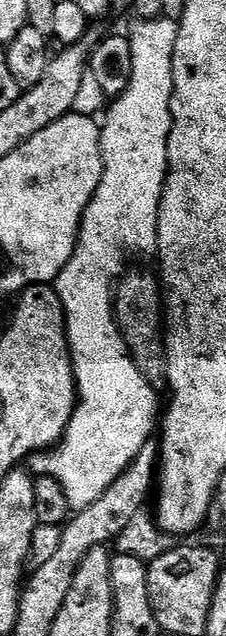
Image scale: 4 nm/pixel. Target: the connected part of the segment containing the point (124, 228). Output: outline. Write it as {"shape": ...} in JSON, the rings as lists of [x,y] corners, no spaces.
{"shape":[[[164,17],[160,19],[137,19],[134,24],[134,27],[130,31],[127,31],[127,38],[131,45],[131,82],[128,83],[127,89],[123,89],[121,95],[118,95],[116,99],[108,104],[109,112],[105,115],[105,123],[103,119],[103,122],[100,124],[103,177],[99,181],[99,189],[95,189],[95,193],[91,197],[89,207],[85,210],[85,216],[81,218],[81,231],[77,234],[75,253],[71,257],[71,261],[67,261],[65,268],[57,274],[55,280],[55,286],[59,293],[59,301],[63,301],[63,309],[65,310],[65,336],[69,338],[69,352],[73,358],[73,376],[77,382],[77,407],[73,411],[73,416],[67,425],[65,436],[61,439],[60,444],[52,449],[46,449],[37,452],[35,455],[30,455],[27,460],[28,470],[34,476],[50,475],[51,477],[55,477],[55,481],[59,481],[59,485],[63,487],[63,493],[67,495],[70,512],[73,513],[87,509],[87,505],[91,505],[94,501],[99,501],[99,497],[103,497],[103,493],[107,493],[109,486],[115,482],[115,477],[122,475],[127,469],[127,465],[131,465],[131,461],[135,461],[135,457],[139,457],[139,449],[143,449],[143,445],[154,438],[155,432],[159,427],[159,407],[157,411],[159,391],[153,388],[140,375],[139,369],[135,369],[135,361],[129,356],[127,345],[123,341],[120,329],[117,327],[117,318],[113,316],[113,293],[115,284],[126,270],[125,262],[128,259],[133,259],[136,255],[150,255],[150,257],[153,257],[157,253],[157,218],[159,217],[161,194],[165,188],[165,176],[169,174],[169,134],[173,128],[173,118],[171,117],[173,58],[175,57],[178,20],[166,19]]]}

